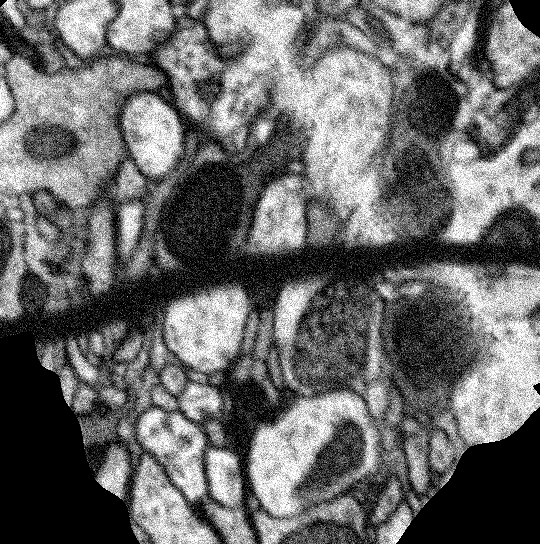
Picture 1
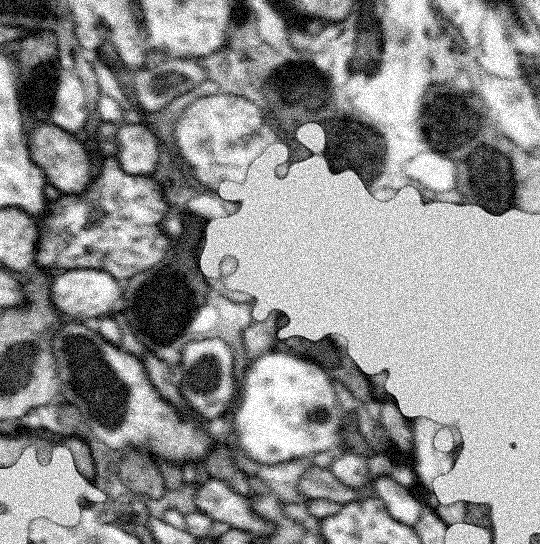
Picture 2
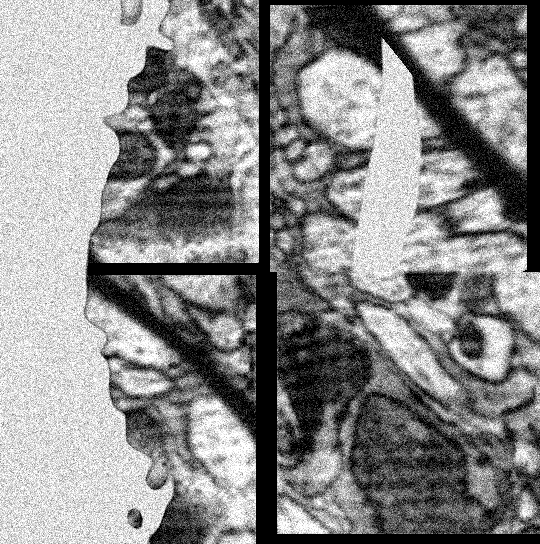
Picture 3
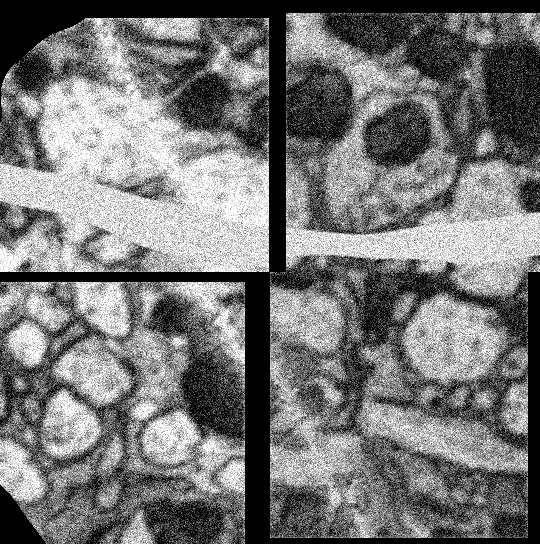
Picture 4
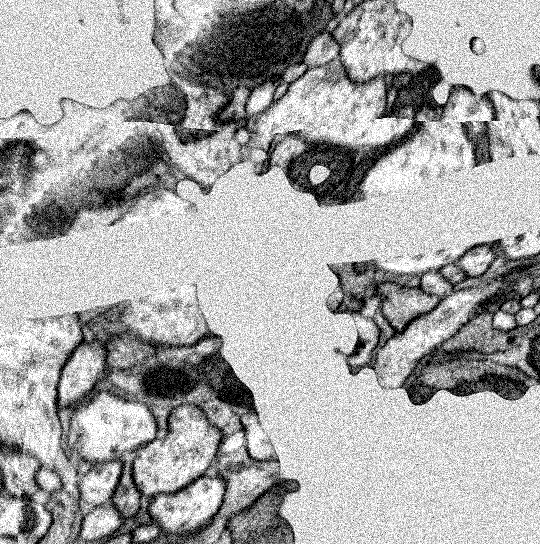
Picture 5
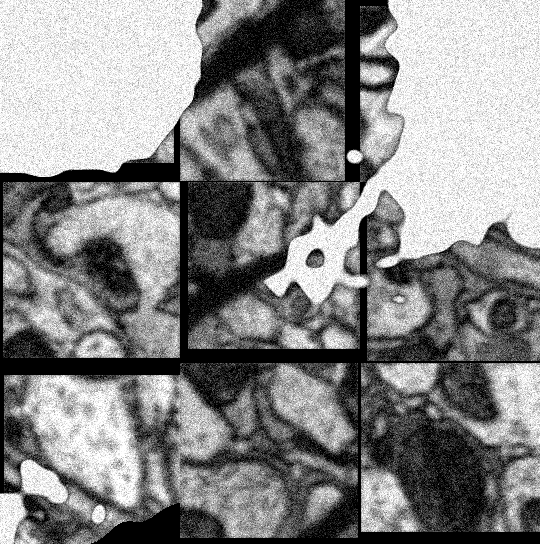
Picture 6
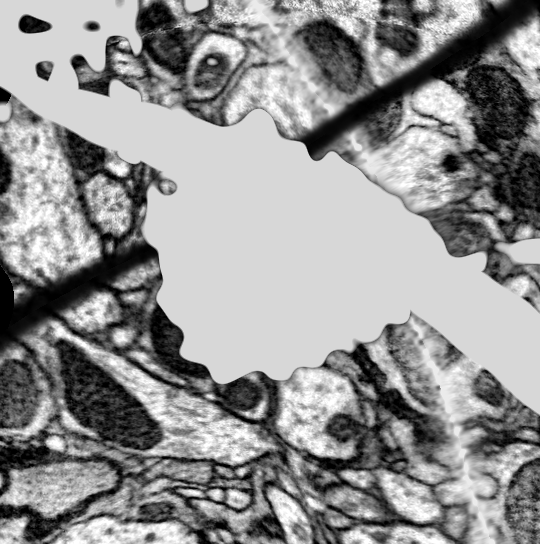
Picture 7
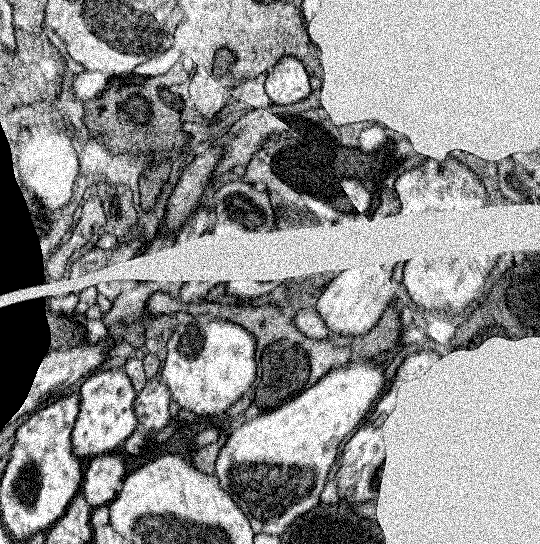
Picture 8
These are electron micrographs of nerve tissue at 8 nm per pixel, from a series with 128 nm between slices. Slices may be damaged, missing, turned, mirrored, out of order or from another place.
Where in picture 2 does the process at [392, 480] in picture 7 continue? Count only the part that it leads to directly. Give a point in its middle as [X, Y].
[399, 502]

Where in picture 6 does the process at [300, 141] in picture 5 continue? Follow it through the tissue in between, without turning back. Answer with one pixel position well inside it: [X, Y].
[241, 413]

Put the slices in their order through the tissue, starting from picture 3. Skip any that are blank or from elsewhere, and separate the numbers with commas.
3, 5, 4, 6, 8, 1, 2, 7

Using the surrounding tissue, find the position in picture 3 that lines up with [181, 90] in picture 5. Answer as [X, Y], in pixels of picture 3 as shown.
[123, 177]

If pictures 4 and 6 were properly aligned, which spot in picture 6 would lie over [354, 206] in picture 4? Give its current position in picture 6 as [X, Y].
[250, 489]

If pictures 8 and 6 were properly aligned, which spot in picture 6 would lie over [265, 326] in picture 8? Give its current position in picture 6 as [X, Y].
[446, 334]

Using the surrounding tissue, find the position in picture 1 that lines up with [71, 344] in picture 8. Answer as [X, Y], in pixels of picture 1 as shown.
[106, 427]

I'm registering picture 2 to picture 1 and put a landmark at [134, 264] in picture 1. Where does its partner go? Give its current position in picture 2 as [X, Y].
[135, 374]

